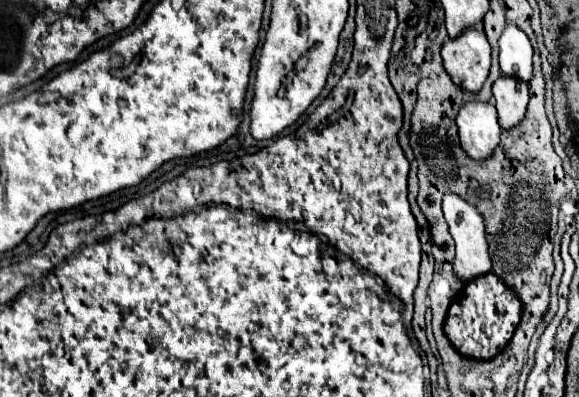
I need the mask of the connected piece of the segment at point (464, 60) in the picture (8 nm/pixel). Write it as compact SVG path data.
M466 28L442 46L442 60L452 80L470 92L478 92L490 70L490 44L480 28Z

